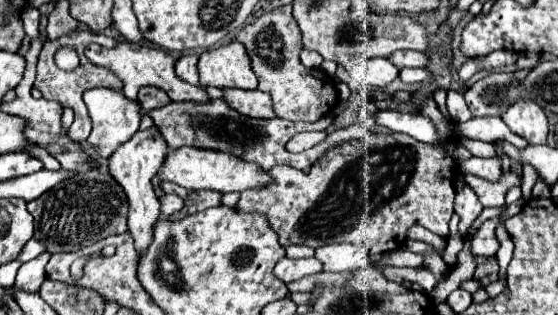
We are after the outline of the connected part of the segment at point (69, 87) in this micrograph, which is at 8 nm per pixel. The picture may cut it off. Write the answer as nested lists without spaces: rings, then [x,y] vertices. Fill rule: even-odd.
[[[74,31],[72,35],[66,35],[66,37],[60,37],[56,41],[46,41],[42,51],[40,51],[40,59],[38,59],[38,75],[36,75],[36,81],[34,81],[34,87],[44,95],[44,99],[50,99],[50,101],[58,101],[62,107],[70,107],[74,111],[74,123],[68,131],[68,137],[72,141],[86,141],[86,137],[90,135],[90,129],[92,129],[92,123],[90,123],[90,117],[88,117],[88,109],[86,109],[86,103],[82,101],[82,93],[86,89],[92,89],[92,87],[110,87],[112,89],[122,89],[122,81],[112,71],[108,71],[106,67],[100,67],[90,63],[84,55],[84,49],[88,43],[110,43],[108,37],[104,37],[102,33],[92,33],[92,31]],[[62,47],[74,47],[74,51],[78,51],[80,55],[80,65],[74,69],[74,71],[62,71],[56,67],[54,63],[54,53]]]

